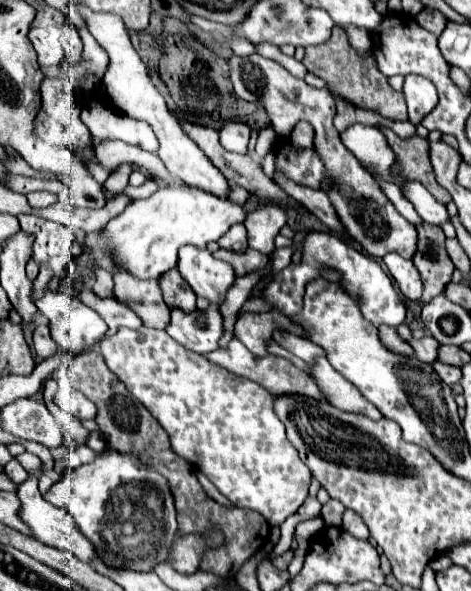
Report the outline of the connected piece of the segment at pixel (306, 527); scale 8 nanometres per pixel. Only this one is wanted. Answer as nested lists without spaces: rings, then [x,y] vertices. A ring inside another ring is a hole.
[[[317,518],[317,520],[307,520],[307,522],[301,522],[297,526],[297,536],[299,538],[305,538],[305,540],[311,540],[311,536],[315,536],[319,530],[323,528],[323,520]]]

